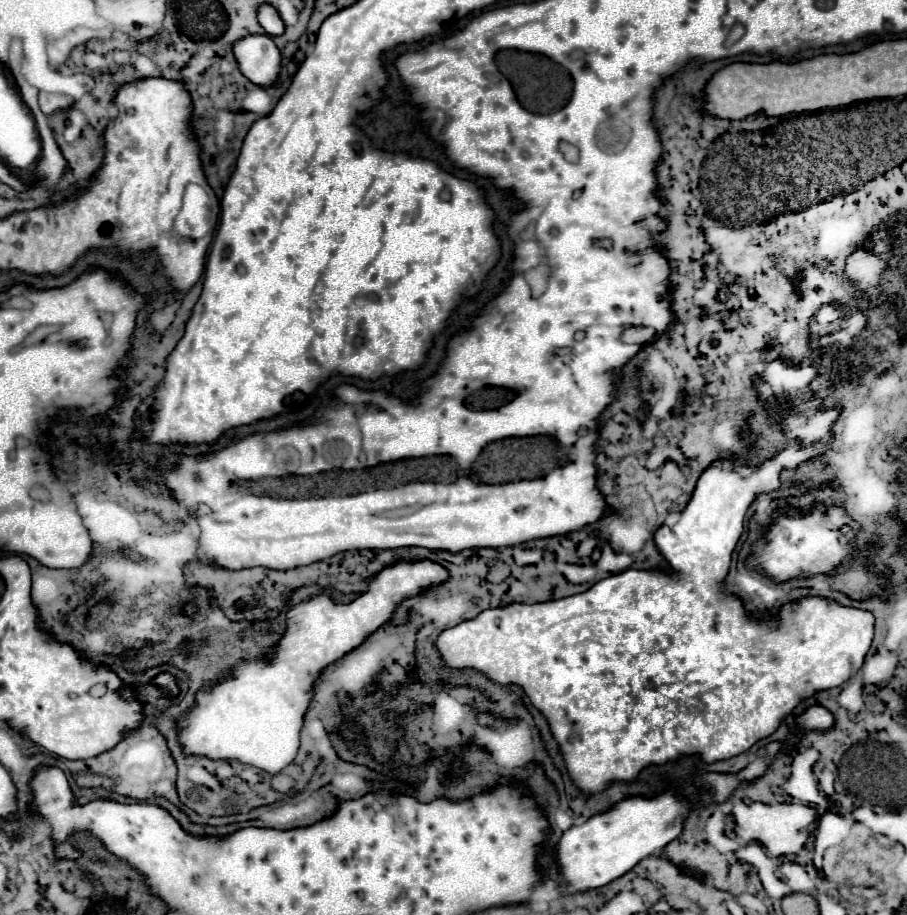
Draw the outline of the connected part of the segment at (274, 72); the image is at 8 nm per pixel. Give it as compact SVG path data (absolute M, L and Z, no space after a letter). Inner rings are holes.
M250 34L234 42L234 58L240 72L258 86L270 86L280 72L280 50L266 34Z

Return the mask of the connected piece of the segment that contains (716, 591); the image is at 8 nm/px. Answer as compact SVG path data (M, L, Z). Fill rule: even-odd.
M774 360L766 366L766 370L760 376L760 384L758 384L760 398L766 400L768 406L774 406L774 404L780 404L780 402L772 402L772 398L780 392L786 392L794 398L796 406L802 410L800 416L790 414L784 420L784 434L788 436L788 446L782 448L776 458L766 460L760 468L748 468L748 466L744 466L742 460L732 460L732 458L718 460L718 462L710 464L710 468L700 476L688 506L680 512L678 522L674 526L664 524L654 534L654 542L656 542L658 550L668 560L668 564L674 568L672 576L666 576L660 570L632 570L630 568L630 570L624 570L622 574L614 574L610 578L604 578L604 580L596 582L584 594L568 596L568 598L562 598L562 600L550 600L550 602L542 602L542 604L510 604L506 608L490 608L490 610L484 610L482 614L478 614L474 620L468 620L468 622L462 622L462 624L454 626L454 628L448 628L438 636L438 650L440 650L442 658L446 660L446 664L450 668L476 668L476 670L484 672L486 676L490 676L494 682L520 684L524 688L524 692L530 696L532 704L548 718L550 730L552 730L554 738L558 740L558 744L564 750L564 760L566 760L568 772L570 772L570 776L574 778L576 786L582 792L596 794L596 792L602 792L614 780L634 780L638 776L638 772L642 768L646 768L648 764L664 764L666 760L676 760L682 754L700 754L702 760L710 764L710 762L726 760L726 758L732 758L740 752L746 752L754 742L758 742L760 738L770 736L778 728L782 718L786 714L790 714L802 698L808 698L818 690L836 688L836 686L848 682L850 676L862 666L864 656L866 656L866 652L870 648L870 642L872 642L872 636L874 636L874 616L870 612L856 610L856 608L846 608L846 606L840 606L832 600L806 598L804 604L800 606L798 618L788 618L786 614L780 614L780 620L776 624L770 616L764 616L764 618L748 616L748 610L746 610L746 606L742 604L740 598L726 596L722 592L722 582L728 574L730 556L736 548L738 538L744 532L744 514L746 514L748 506L752 504L752 500L760 492L770 492L770 490L776 490L780 486L780 470L782 468L796 468L802 460L806 460L810 456L816 456L816 454L822 454L828 448L828 440L832 438L830 426L832 426L834 418L838 418L838 410L830 410L830 412L816 410L818 400L812 398L810 392L808 392L808 384L816 376L816 372L818 370L812 368L812 364L808 360L802 362L800 366L790 366L790 364L784 364L780 360ZM798 438L802 440L802 448L796 442Z

